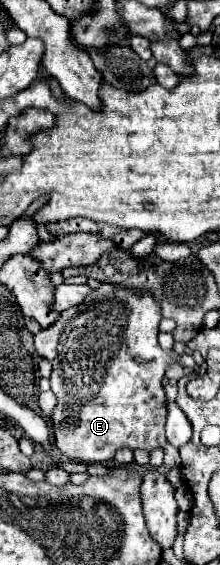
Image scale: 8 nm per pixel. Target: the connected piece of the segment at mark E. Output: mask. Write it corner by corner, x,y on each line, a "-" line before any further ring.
103,283
93,289
91,295
81,303
81,307
73,307
61,313
59,321
49,329
43,329
35,335
35,347
51,365
51,391
57,397
57,405
51,413
53,421
53,437
57,449
75,461
85,463
103,463
111,461
119,447
129,449
147,449
153,451
157,447
165,453
165,467
173,469
181,465
179,451
167,443
165,439
165,391
161,379
169,361
177,361
173,351
163,351
157,343
161,311
159,305
149,297
149,293
137,295
121,289
119,285

